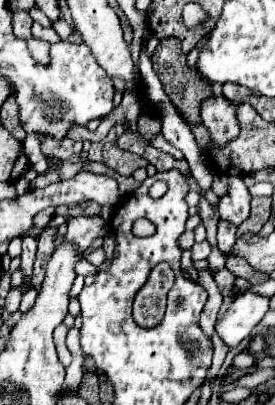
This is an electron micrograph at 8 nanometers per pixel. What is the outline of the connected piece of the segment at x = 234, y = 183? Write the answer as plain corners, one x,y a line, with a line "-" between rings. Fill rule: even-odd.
228,177
228,191
220,199
220,219
240,225
250,215
252,195
248,193
242,177

